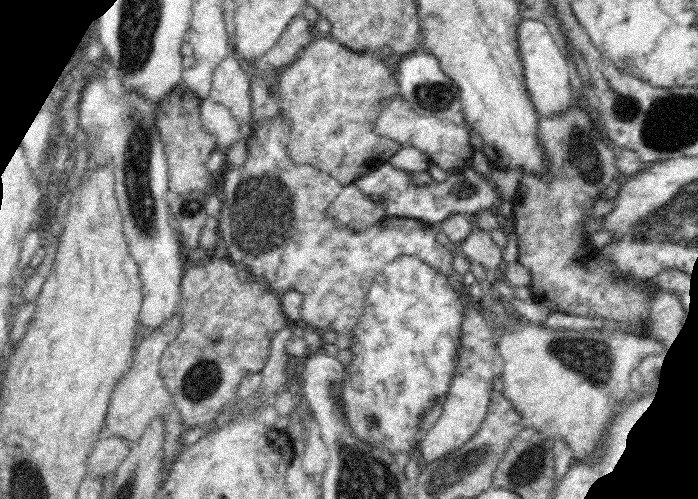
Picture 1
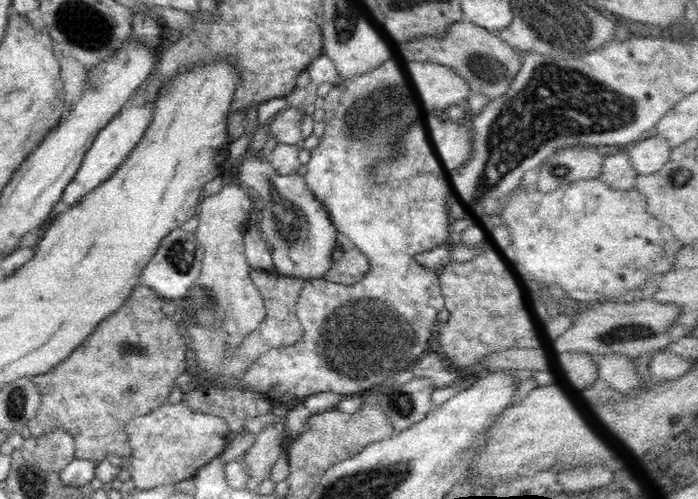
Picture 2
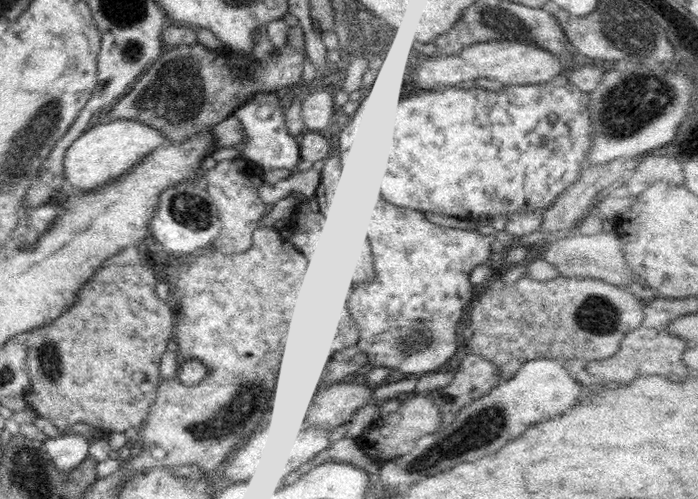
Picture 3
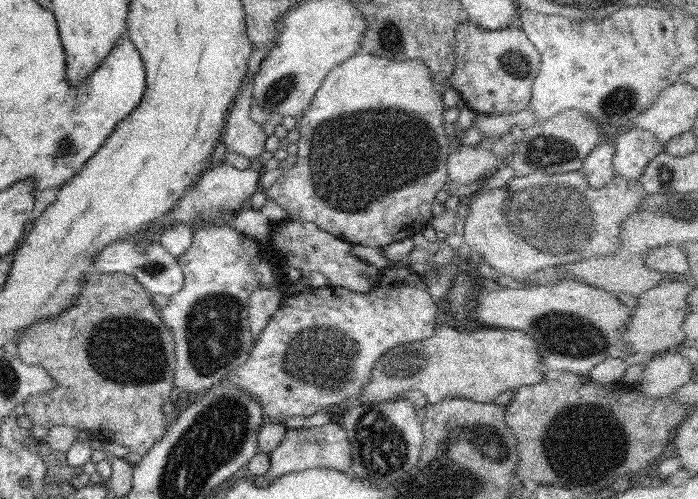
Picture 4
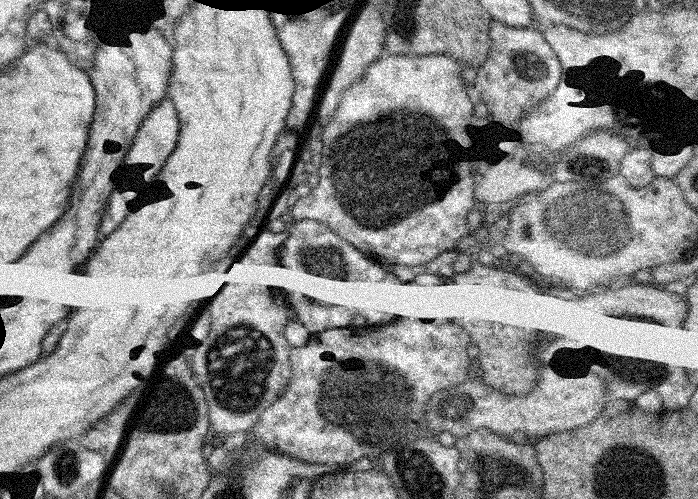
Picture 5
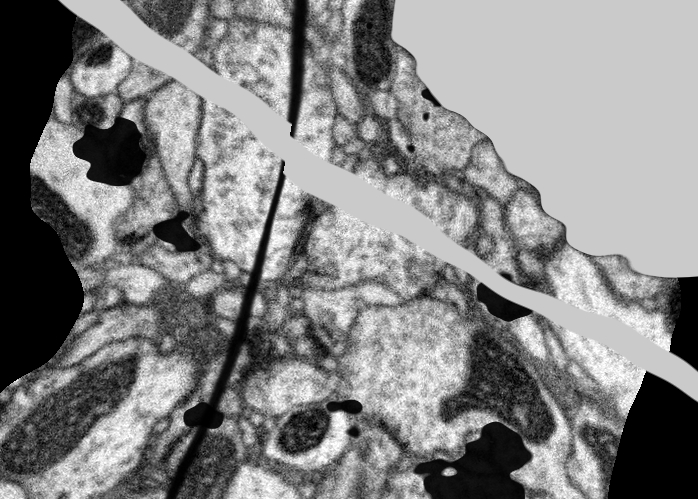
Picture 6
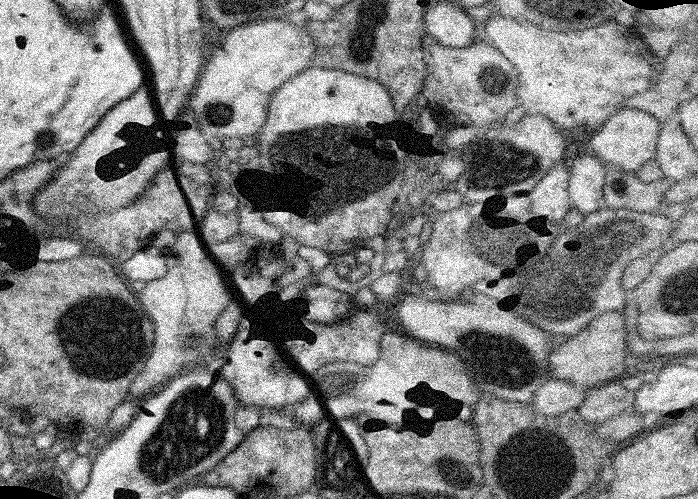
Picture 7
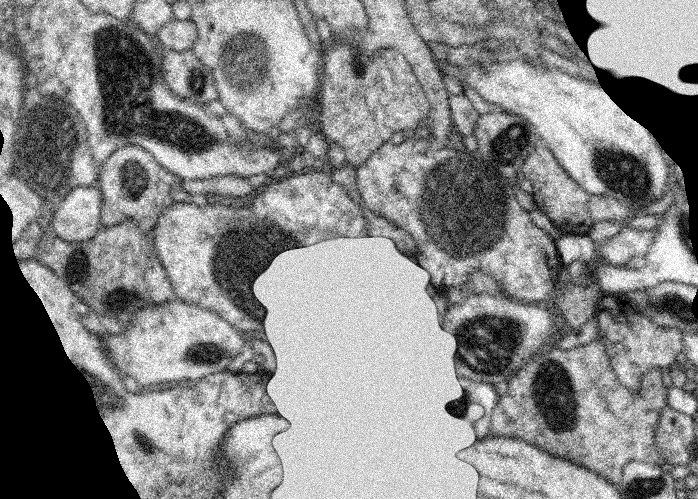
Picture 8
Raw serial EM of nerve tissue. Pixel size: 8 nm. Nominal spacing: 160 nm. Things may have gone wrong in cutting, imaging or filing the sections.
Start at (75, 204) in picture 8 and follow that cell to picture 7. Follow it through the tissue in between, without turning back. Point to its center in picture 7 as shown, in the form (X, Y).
(447, 22)

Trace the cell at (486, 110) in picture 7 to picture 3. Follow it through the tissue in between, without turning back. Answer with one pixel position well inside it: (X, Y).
(490, 18)

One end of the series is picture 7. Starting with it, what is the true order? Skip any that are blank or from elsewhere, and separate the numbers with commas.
7, 4, 5, 8, 2, 1, 3, 6

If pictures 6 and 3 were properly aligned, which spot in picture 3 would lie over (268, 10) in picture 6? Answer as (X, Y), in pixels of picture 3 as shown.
(626, 122)

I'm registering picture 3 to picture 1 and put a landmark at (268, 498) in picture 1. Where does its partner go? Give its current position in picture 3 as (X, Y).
(656, 200)

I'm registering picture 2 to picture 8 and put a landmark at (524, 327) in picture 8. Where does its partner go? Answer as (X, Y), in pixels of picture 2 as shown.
(218, 352)

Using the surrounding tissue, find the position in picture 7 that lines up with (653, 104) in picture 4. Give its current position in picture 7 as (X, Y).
(621, 126)

